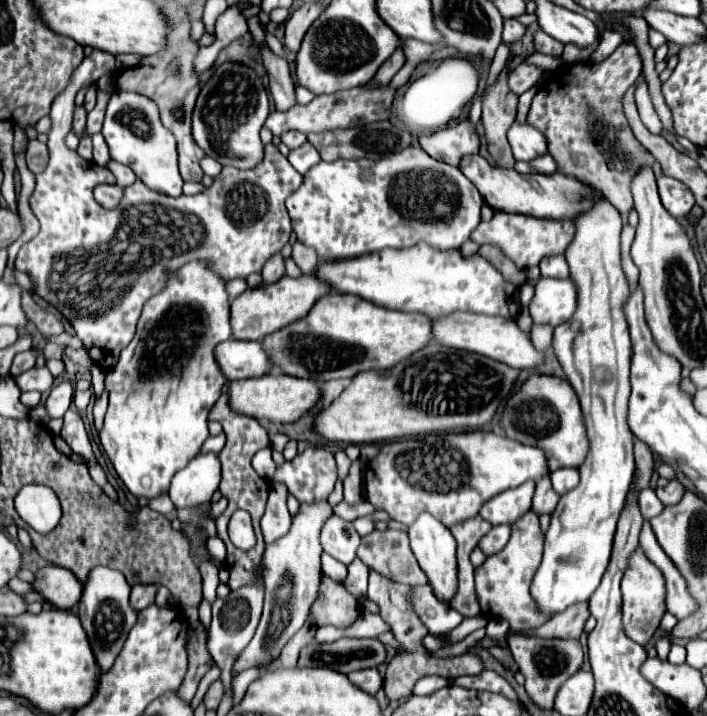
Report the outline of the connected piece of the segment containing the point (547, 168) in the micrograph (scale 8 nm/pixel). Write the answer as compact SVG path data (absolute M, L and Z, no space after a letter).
M551 154L545 156L537 156L531 162L517 162L515 170L521 174L529 174L529 172L539 172L539 174L553 174L557 170L557 162L553 160Z

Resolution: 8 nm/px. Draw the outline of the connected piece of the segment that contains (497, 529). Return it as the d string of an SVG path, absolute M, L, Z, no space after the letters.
M509 524L493 526L491 532L489 532L485 538L481 538L479 548L481 548L487 556L491 556L491 554L495 554L495 552L499 552L499 550L505 548L505 544L509 542L509 536L511 536L511 526L509 526Z

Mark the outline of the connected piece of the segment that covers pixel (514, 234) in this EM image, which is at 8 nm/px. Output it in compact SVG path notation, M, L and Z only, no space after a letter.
M497 210L489 222L481 222L475 228L475 232L471 234L471 240L475 240L477 244L495 244L519 268L531 268L531 266L537 266L543 256L565 252L573 236L575 236L575 224L571 220L555 222L555 220L541 220L525 214L507 214Z

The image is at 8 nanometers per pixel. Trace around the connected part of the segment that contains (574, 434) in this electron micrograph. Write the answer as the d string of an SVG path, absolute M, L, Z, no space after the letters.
M533 376L519 392L515 392L503 410L503 430L507 438L543 448L549 458L549 468L579 468L589 452L583 412L575 390L563 378Z

